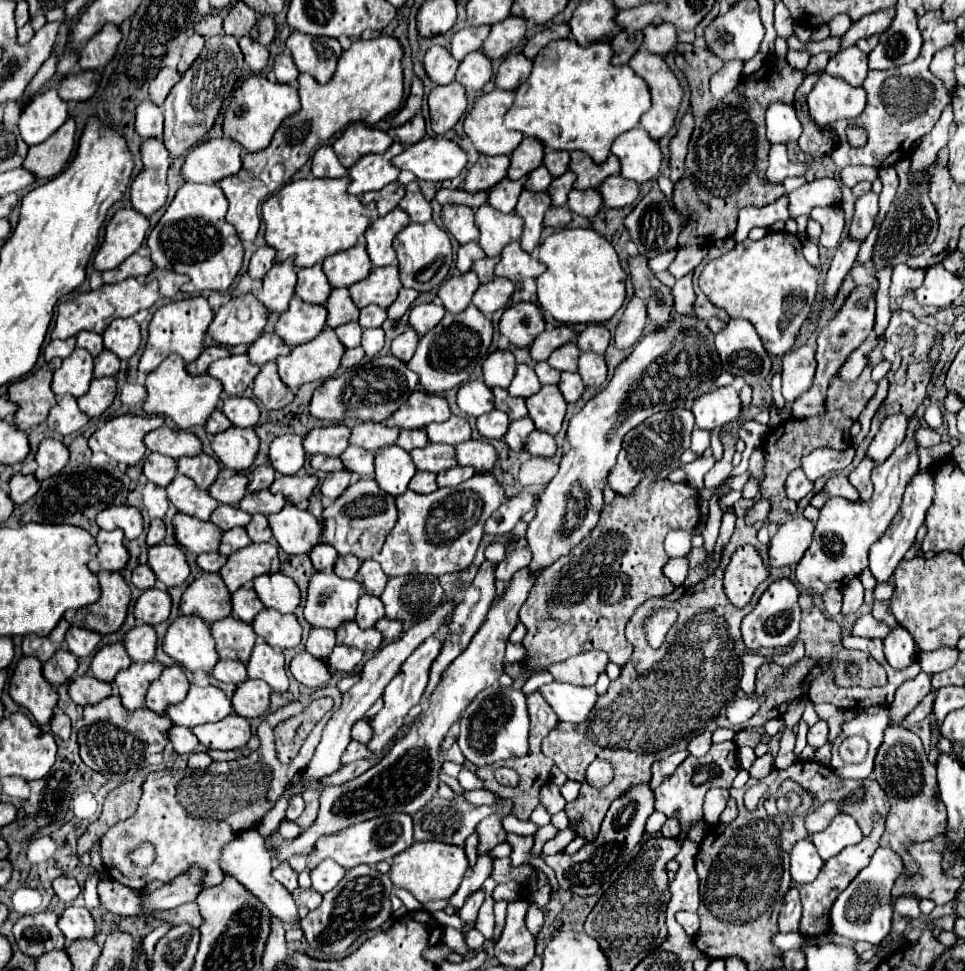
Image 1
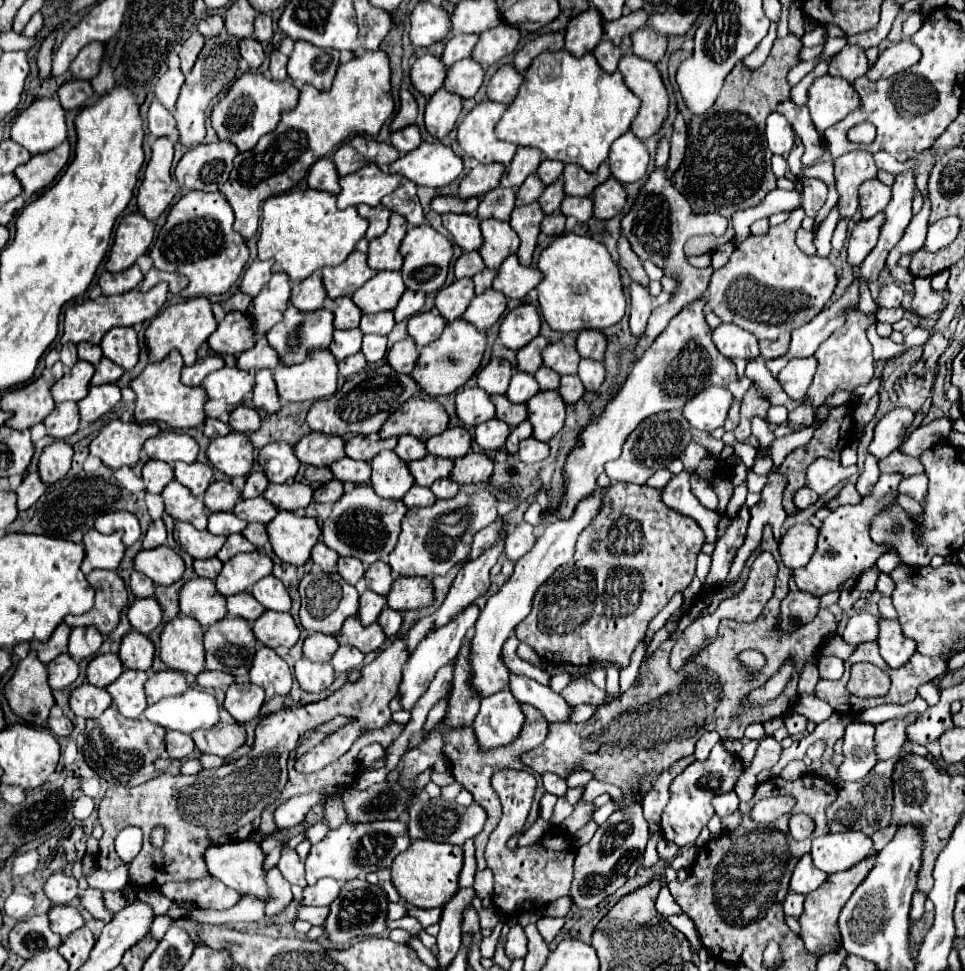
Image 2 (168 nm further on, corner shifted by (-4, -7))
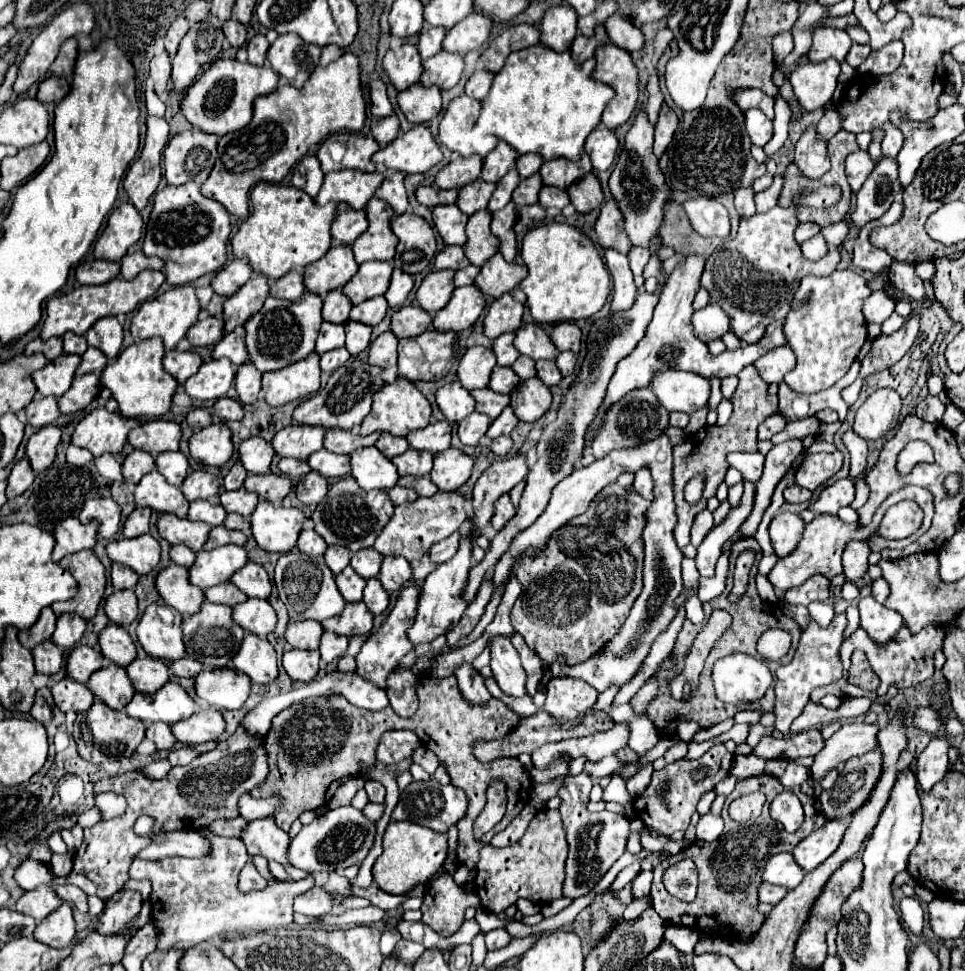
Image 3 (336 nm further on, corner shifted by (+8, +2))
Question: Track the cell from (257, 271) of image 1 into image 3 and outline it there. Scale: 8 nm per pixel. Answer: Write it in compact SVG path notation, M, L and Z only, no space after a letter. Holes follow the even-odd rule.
M234 259L232 263L228 263L224 269L220 269L220 273L214 277L212 281L212 289L218 295L224 297L232 297L248 279L252 277L252 267L246 259Z

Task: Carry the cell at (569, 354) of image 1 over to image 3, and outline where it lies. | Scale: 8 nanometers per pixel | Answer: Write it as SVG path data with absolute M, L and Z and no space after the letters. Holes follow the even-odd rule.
M530 323L530 325L522 327L522 329L518 329L514 345L522 355L532 357L534 361L556 359L556 355L558 355L556 345L552 343L550 335L536 323Z

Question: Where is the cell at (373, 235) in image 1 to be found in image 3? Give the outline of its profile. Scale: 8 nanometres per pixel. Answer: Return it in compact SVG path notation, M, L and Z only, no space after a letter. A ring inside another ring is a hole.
M372 197L366 205L366 213L370 227L352 243L356 263L364 263L364 259L390 261L398 245L398 239L390 229L390 219L394 217L394 211L384 201Z

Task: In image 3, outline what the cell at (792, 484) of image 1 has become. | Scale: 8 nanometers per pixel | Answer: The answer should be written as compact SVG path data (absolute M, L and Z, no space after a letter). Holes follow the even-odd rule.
M792 485L788 489L784 489L784 499L788 503L804 503L804 501L810 501L812 497L812 491L800 487L800 485Z

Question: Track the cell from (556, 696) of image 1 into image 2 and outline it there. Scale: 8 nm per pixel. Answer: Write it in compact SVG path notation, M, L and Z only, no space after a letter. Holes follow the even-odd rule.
M510 672L510 692L520 704L534 706L548 722L564 722L568 716L570 706L560 694L522 674Z

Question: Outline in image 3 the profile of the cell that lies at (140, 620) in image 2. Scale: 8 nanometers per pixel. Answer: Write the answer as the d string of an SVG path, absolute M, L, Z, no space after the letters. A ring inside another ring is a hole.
M114 591L104 605L108 619L116 625L130 625L138 619L138 597L134 591Z

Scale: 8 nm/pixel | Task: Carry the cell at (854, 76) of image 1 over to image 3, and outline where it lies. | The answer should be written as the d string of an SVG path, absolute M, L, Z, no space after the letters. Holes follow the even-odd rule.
M818 27L814 29L814 41L808 51L808 59L812 63L822 63L826 59L836 59L842 63L850 47L852 47L852 39L848 37L846 31L832 27Z

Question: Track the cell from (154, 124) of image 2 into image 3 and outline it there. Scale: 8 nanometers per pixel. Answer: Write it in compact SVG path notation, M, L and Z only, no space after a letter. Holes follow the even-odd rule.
M150 85L146 87L144 97L146 97L146 115L148 117L164 117L164 103L158 99L154 89L150 89Z

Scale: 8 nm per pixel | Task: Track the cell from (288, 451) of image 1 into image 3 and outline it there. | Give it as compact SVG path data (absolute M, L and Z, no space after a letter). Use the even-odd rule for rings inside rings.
M250 437L240 445L240 461L250 473L268 473L274 449L262 437Z

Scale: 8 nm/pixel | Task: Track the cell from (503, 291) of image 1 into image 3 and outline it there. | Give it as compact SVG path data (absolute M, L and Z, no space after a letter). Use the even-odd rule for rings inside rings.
M474 285L458 287L452 293L450 303L434 317L434 329L438 331L464 331L476 323L486 307L486 297Z

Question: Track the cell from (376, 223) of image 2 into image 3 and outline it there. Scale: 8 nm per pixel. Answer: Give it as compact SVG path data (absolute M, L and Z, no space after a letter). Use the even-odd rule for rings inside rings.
M348 203L338 205L338 217L332 223L332 237L340 243L352 245L358 235L368 227L368 217L364 209L352 209Z

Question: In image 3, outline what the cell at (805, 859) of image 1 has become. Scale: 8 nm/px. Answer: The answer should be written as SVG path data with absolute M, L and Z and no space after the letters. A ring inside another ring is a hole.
M778 853L768 859L762 879L764 879L764 883L794 889L794 885L798 885L804 879L804 875L806 875L806 871L794 861L792 853Z

